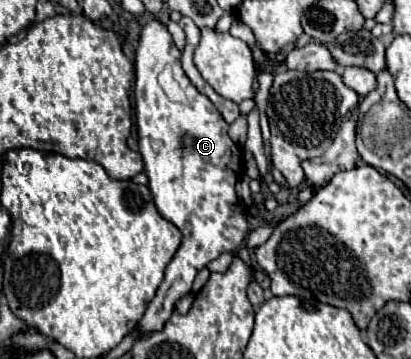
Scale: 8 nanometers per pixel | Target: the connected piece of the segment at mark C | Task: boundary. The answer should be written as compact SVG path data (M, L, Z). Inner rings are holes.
M150 18L140 32L134 98L138 144L144 158L144 172L150 180L148 188L162 218L182 232L182 244L166 268L164 282L136 326L138 338L146 338L164 328L174 312L174 304L190 294L194 276L206 268L210 260L240 246L248 232L248 220L234 190L242 172L242 150L230 140L228 124L222 114L186 78L180 66L180 50L176 48L172 34L156 18ZM170 64L172 78L176 78L184 96L180 100L170 100L158 84L158 76Z

